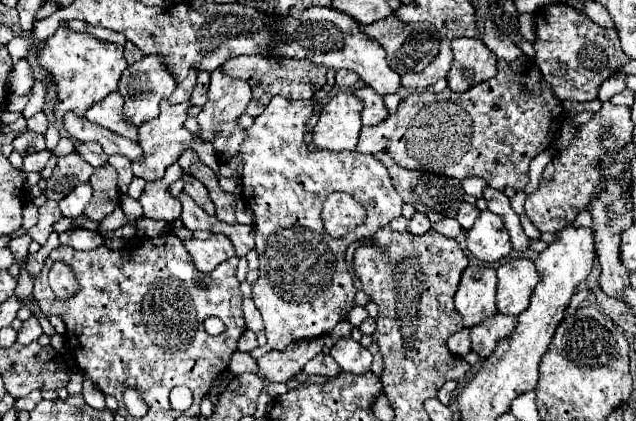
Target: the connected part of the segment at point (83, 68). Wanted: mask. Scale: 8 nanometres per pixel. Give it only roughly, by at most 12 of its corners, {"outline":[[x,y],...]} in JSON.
{"outline":[[66,29],[40,45],[58,121],[118,89],[124,47]]}

